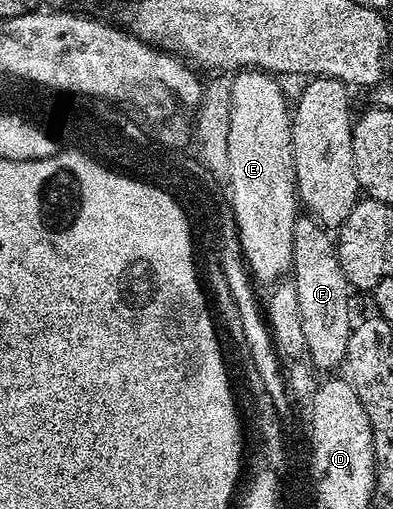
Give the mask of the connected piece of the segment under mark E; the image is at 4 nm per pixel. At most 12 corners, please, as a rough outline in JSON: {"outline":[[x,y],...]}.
{"outline":[[262,69],[231,80],[229,209],[254,280],[291,272],[291,109]]}

